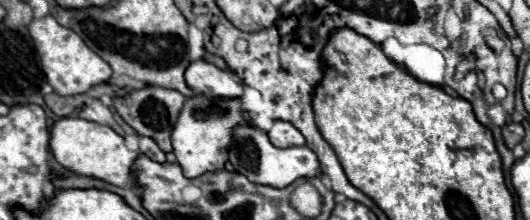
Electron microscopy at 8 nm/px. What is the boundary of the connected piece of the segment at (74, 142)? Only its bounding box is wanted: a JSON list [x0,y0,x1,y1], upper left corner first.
[50,116,138,186]

